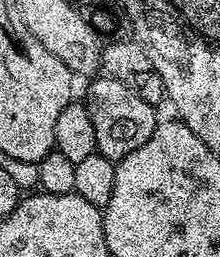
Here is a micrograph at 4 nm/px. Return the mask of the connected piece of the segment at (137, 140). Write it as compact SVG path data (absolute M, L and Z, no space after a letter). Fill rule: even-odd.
M99 75L87 89L85 104L89 111L89 119L93 123L93 135L95 136L95 148L109 160L116 162L129 151L137 151L149 135L153 135L157 124L156 106L145 103L145 99L133 95L125 83L106 75ZM96 80L96 81L95 81Z

